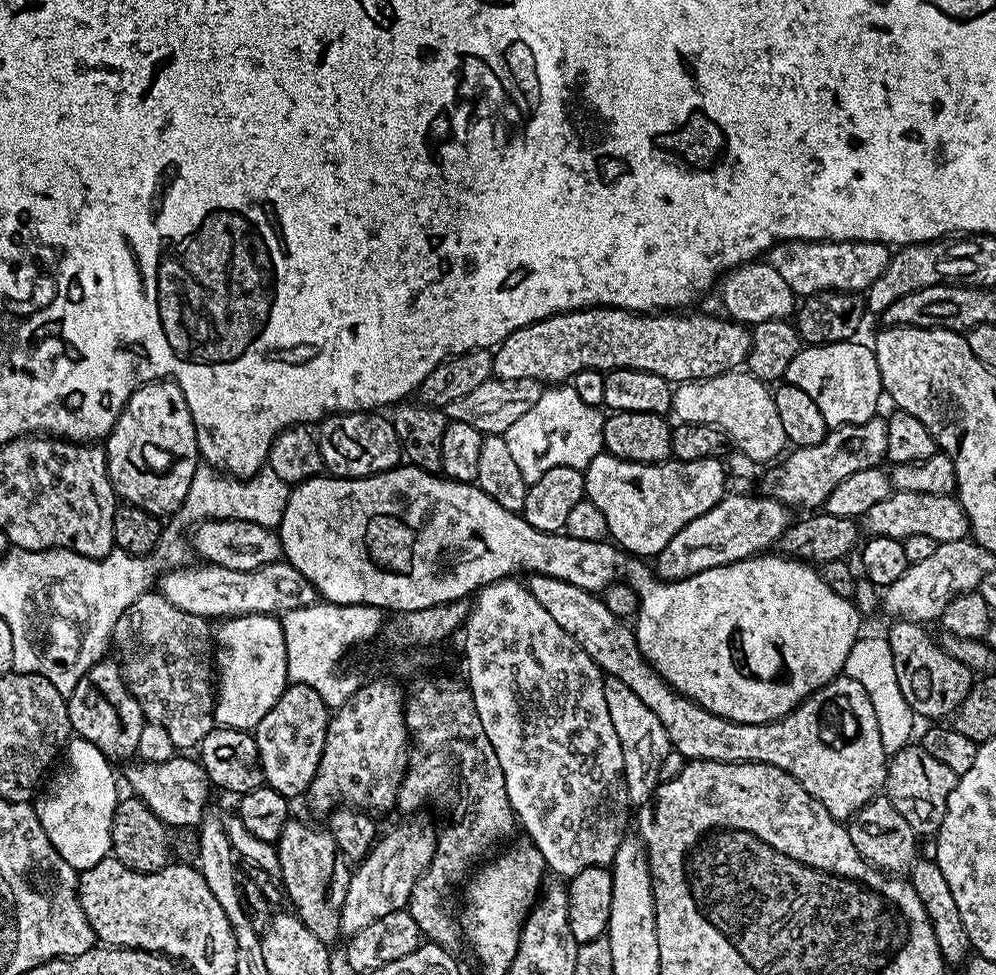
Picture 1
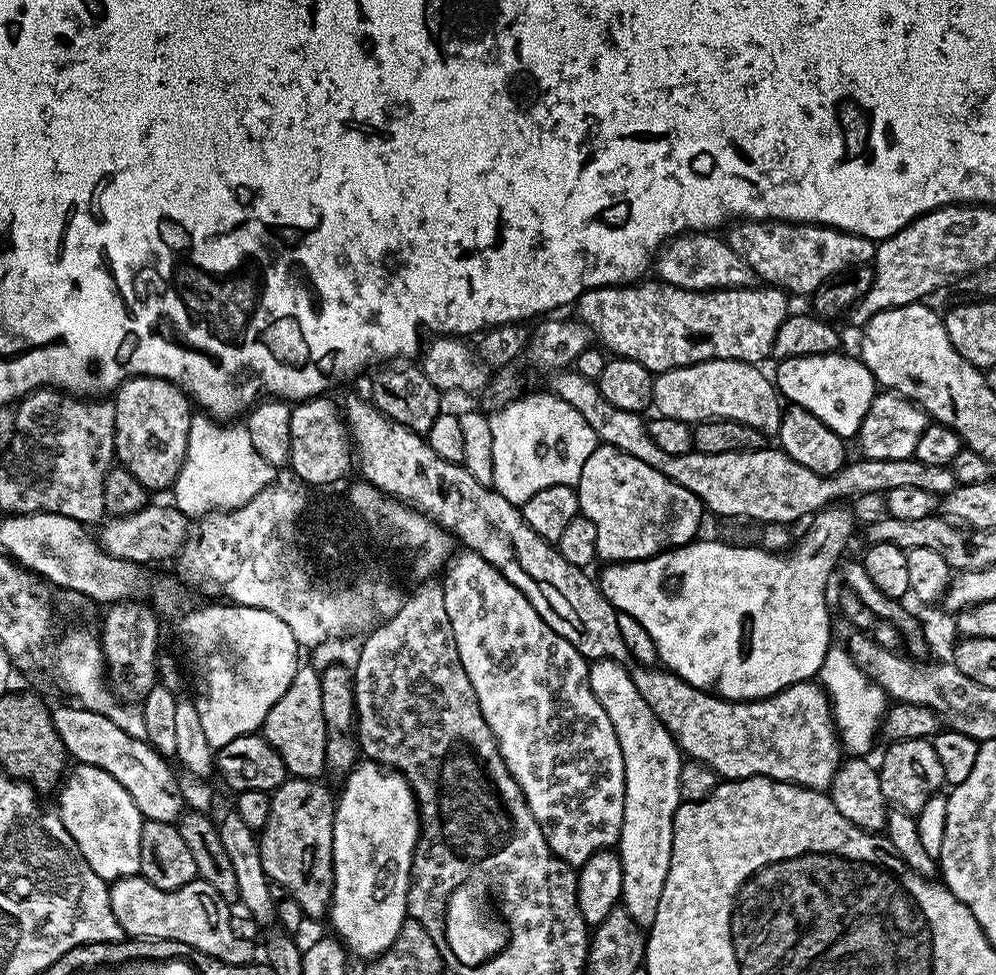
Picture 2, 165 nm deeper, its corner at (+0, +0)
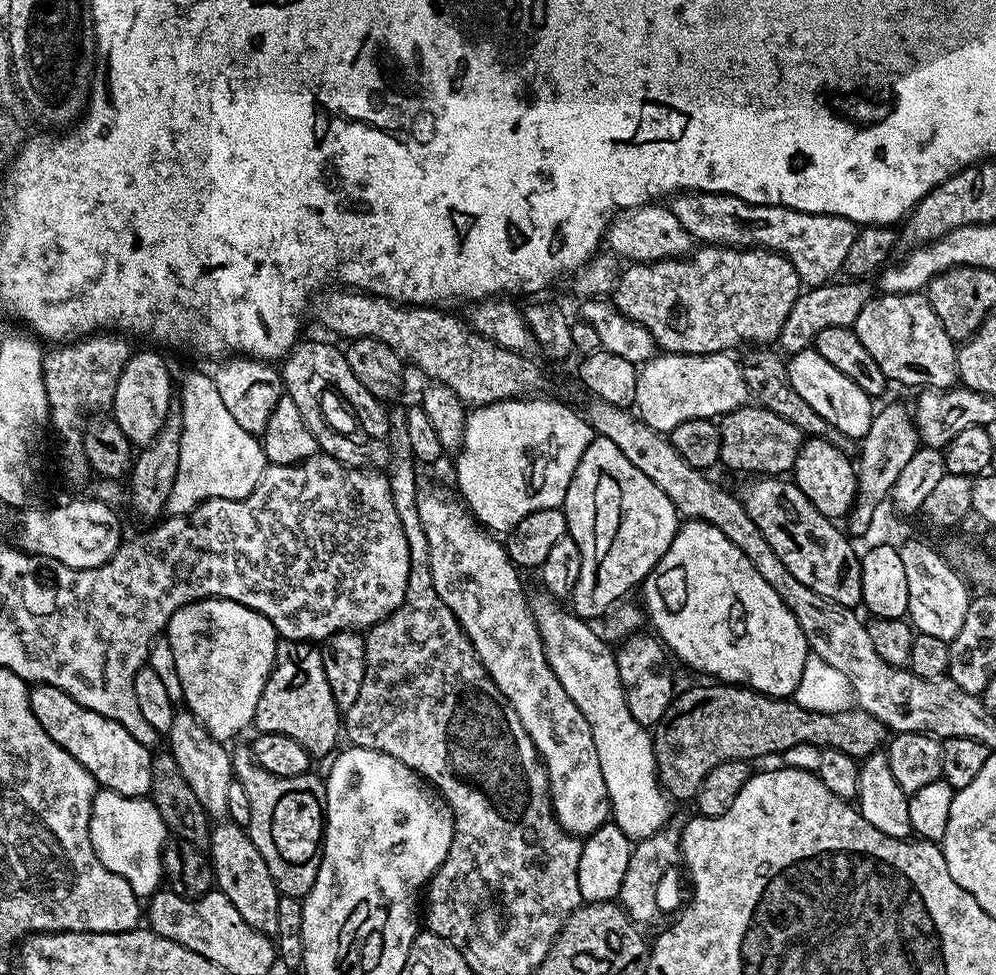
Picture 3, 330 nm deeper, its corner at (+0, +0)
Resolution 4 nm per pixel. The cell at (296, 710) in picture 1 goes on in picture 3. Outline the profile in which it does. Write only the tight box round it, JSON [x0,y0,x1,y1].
[254,639,342,758]

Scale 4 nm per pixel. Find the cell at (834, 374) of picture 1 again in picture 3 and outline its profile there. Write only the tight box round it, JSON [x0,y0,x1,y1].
[787,346,874,438]

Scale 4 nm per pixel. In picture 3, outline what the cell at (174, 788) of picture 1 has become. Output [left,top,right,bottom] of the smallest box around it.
[28,684,153,798]

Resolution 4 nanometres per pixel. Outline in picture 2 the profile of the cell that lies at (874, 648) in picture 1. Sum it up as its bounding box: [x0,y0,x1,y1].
[818,646,886,758]

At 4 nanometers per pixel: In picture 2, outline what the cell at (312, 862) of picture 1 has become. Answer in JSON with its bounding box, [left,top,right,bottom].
[258,778,336,917]

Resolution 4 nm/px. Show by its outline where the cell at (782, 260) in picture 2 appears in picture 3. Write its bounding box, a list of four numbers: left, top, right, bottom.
[666,192,858,286]

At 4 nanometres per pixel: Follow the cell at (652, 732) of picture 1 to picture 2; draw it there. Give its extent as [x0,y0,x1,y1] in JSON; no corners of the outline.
[588,660,682,930]

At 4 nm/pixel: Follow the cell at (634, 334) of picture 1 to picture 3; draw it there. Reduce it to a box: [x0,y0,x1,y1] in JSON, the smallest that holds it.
[610,246,802,356]

